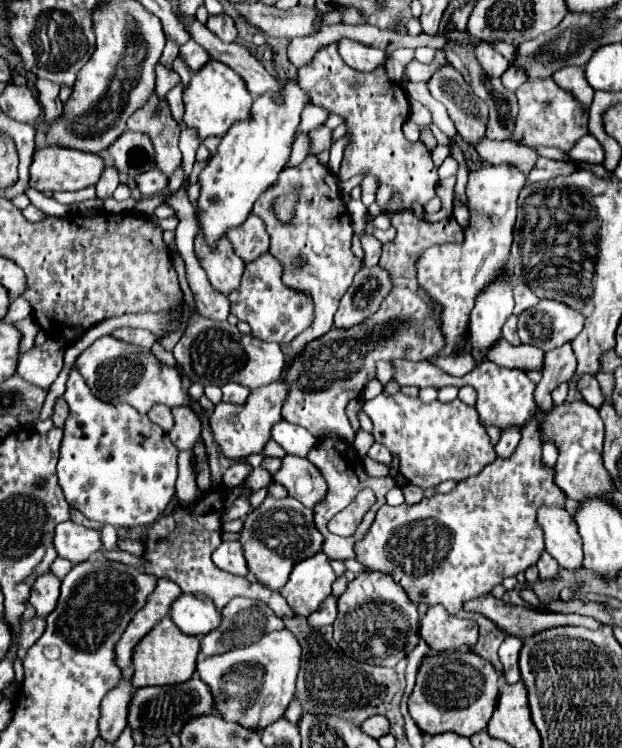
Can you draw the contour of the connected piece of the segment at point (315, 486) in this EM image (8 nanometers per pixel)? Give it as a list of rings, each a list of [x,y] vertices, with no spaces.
[[[285,456],[281,470],[273,474],[273,480],[281,482],[287,492],[307,508],[323,502],[327,494],[327,484],[321,472],[307,458]]]

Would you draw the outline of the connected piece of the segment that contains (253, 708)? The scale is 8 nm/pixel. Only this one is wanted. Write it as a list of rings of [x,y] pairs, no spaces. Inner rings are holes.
[[[269,632],[249,648],[229,650],[197,660],[199,678],[213,694],[213,710],[227,722],[261,732],[283,718],[293,694],[301,664],[299,642],[291,632]]]

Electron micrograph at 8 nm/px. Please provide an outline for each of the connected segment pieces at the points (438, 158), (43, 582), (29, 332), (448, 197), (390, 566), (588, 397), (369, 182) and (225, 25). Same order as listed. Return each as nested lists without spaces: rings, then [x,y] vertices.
[[[437,144],[431,152],[431,160],[433,160],[433,164],[439,168],[441,164],[443,164],[443,160],[451,154],[451,146],[445,146],[445,144]]]
[[[45,572],[39,576],[31,588],[31,604],[37,610],[37,616],[45,618],[55,610],[57,598],[59,598],[59,586],[61,580],[53,572]]]
[[[29,316],[29,318],[25,318],[25,320],[15,322],[15,326],[23,332],[23,344],[21,344],[21,354],[23,354],[23,352],[27,352],[27,350],[33,346],[35,334],[39,332],[39,324],[35,324],[35,318]]]
[[[445,178],[439,180],[437,184],[437,196],[441,198],[441,210],[434,214],[425,213],[425,221],[437,222],[443,218],[449,218],[453,214],[453,186],[455,186],[455,178]]]
[[[531,420],[523,428],[521,442],[511,458],[497,458],[479,474],[459,482],[459,486],[449,494],[435,494],[431,498],[423,498],[419,504],[385,504],[379,508],[371,528],[363,540],[355,544],[355,560],[361,562],[367,572],[389,574],[399,586],[403,586],[413,604],[441,604],[449,614],[457,614],[463,608],[463,602],[491,592],[493,586],[501,584],[507,576],[515,576],[539,560],[539,554],[545,548],[543,530],[535,520],[537,510],[543,504],[565,506],[565,496],[555,488],[553,476],[551,468],[541,466],[539,422]]]
[[[583,376],[583,378],[577,378],[577,390],[583,394],[585,402],[591,404],[593,408],[601,408],[601,404],[605,402],[605,396],[601,394],[601,388],[597,384],[597,380],[593,376]]]
[[[366,176],[361,184],[361,201],[368,208],[375,200],[376,191],[379,186],[379,181],[376,177]]]
[[[217,14],[217,16],[209,16],[207,18],[207,28],[211,28],[211,32],[215,32],[223,42],[235,42],[237,38],[237,28],[231,16],[227,14]]]

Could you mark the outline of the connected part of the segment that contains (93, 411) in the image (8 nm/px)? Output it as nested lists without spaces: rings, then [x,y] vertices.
[[[75,366],[69,372],[67,390],[63,398],[69,404],[69,418],[65,422],[65,436],[61,444],[57,476],[67,502],[73,508],[81,510],[89,520],[113,524],[115,528],[133,528],[155,522],[175,496],[179,452],[171,444],[167,432],[163,432],[157,424],[151,424],[151,420],[145,414],[135,412],[135,408],[131,408],[129,404],[105,404],[101,400],[95,400]]]

